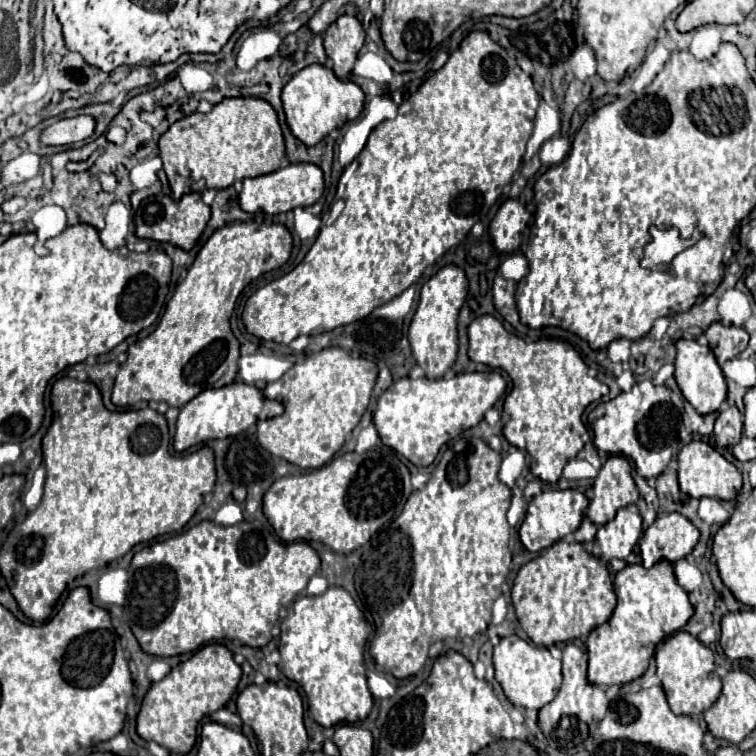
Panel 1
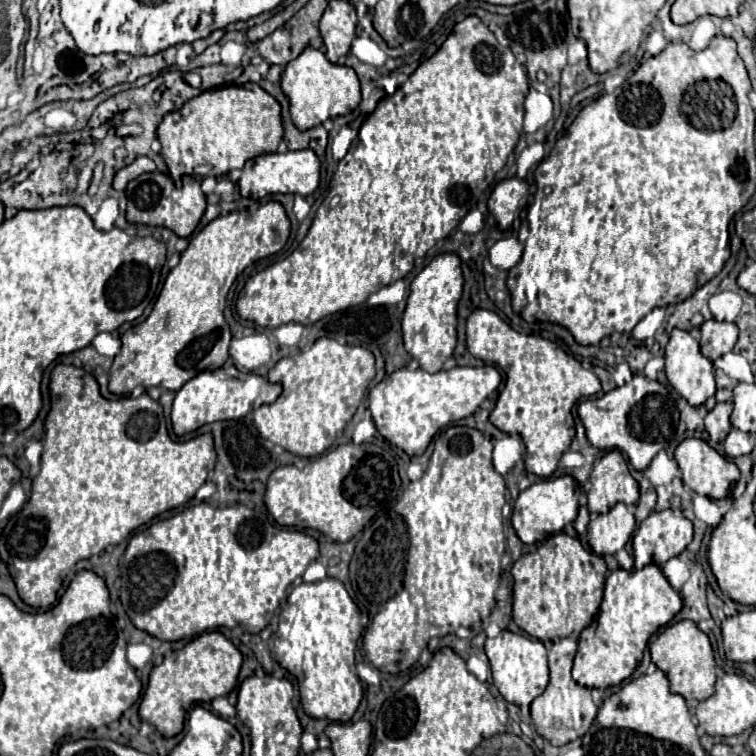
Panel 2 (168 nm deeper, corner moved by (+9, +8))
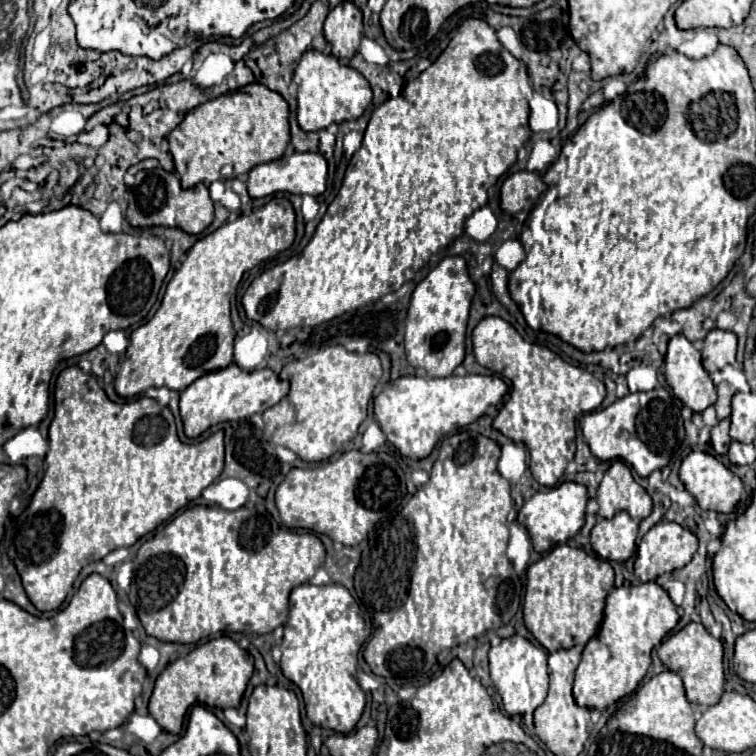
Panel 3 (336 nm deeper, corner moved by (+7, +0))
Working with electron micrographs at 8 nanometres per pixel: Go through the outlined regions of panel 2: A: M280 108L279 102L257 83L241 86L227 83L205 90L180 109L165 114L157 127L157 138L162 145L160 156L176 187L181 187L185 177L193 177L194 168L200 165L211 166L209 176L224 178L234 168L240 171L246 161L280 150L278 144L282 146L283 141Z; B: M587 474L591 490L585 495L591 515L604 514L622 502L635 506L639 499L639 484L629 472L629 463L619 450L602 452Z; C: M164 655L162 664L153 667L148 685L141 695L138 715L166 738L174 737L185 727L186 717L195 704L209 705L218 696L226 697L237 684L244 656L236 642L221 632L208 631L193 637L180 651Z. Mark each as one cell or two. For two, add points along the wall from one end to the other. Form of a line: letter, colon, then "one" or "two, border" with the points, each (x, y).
A: one
B: one
C: one

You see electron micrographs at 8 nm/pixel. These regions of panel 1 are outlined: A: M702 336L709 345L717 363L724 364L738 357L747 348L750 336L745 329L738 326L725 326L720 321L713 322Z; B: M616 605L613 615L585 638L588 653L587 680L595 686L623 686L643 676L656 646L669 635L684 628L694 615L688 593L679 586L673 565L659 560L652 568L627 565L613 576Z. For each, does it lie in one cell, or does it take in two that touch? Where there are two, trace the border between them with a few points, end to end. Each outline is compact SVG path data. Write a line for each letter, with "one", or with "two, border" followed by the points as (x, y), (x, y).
A: one
B: one

